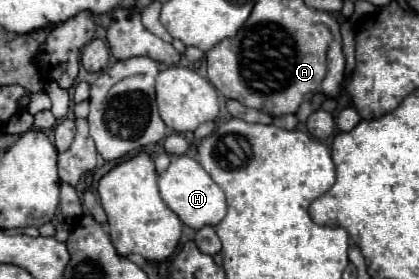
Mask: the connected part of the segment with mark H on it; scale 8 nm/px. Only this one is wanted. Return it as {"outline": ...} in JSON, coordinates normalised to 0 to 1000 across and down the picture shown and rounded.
{"outline":[[[422,556],[408,570],[408,591],[379,627],[379,692],[394,735],[446,806],[461,821],[480,821],[489,806],[513,814],[542,763],[537,699],[523,663],[499,634],[499,620],[475,591],[475,577],[451,556]]]}

